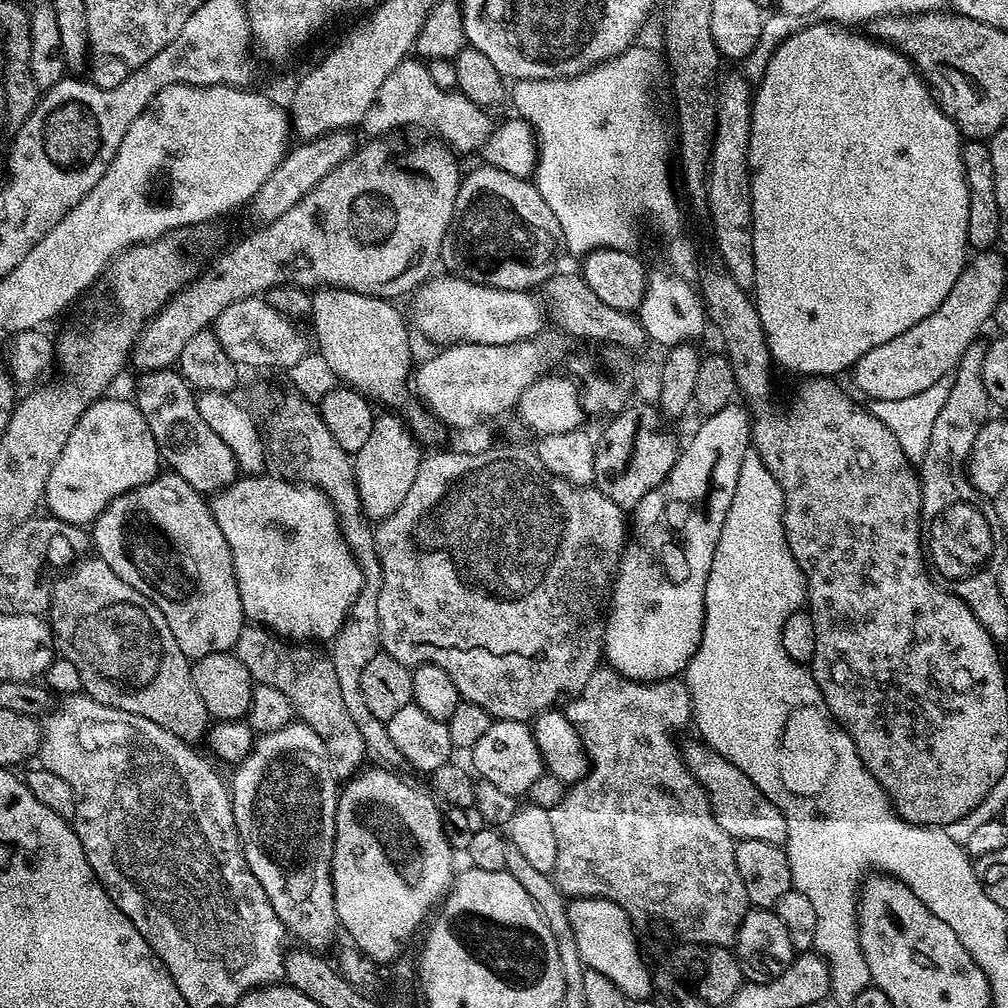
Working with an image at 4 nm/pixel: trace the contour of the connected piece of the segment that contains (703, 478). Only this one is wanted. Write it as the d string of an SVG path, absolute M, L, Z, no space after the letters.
M732 403L726 406L726 410L718 410L718 414L709 416L699 421L700 429L688 440L688 445L683 445L676 457L674 466L670 474L642 502L638 502L636 508L630 512L630 539L624 545L624 553L620 555L620 567L618 575L612 581L610 593L610 603L606 608L606 619L604 621L604 655L603 659L617 672L621 672L626 678L631 680L671 680L679 677L687 668L690 658L698 650L702 642L702 630L704 629L704 603L706 602L706 582L710 578L710 566L714 562L714 550L720 541L722 526L726 522L726 514L734 502L734 490L738 486L738 474L742 470L742 458L750 451L752 442L752 420L750 412L744 408L739 408L739 403Z

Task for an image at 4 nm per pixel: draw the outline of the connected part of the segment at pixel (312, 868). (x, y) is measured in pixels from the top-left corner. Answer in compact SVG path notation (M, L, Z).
M293 722L282 726L282 730L263 733L255 741L249 756L235 765L233 772L236 773L232 780L230 776L230 795L234 822L254 878L258 878L262 890L266 890L266 898L270 898L270 906L274 906L274 914L278 914L285 929L304 943L301 945L324 950L320 948L326 947L340 928L332 885L338 777L332 769L326 742L322 742L308 724Z

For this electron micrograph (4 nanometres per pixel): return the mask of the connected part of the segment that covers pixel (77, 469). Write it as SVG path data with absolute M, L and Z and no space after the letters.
M108 399L95 400L80 416L70 438L66 438L66 446L62 446L62 454L58 454L58 462L54 462L54 470L50 470L50 478L46 482L43 503L46 508L48 504L47 511L51 515L67 524L91 525L96 517L104 513L114 497L150 482L162 468L160 448L135 403L131 399Z

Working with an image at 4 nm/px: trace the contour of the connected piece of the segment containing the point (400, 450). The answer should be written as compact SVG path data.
M388 415L392 416L376 416L374 426L370 430L370 438L366 438L362 450L354 454L352 466L362 510L373 522L384 520L390 514L394 514L398 506L402 506L402 501L414 482L414 474L418 474L418 466L422 459L421 445L408 425L399 415Z

